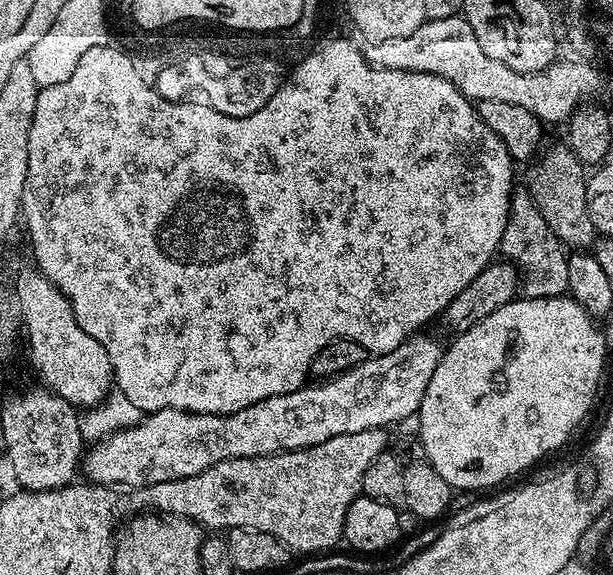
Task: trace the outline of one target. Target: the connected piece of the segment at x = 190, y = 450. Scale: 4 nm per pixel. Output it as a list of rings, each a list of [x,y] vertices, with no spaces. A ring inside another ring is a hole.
[[[415,334],[407,338],[391,352],[371,355],[360,366],[348,370],[343,375],[325,379],[319,383],[322,384],[320,386],[306,384],[296,391],[286,395],[274,395],[230,415],[206,415],[203,412],[188,412],[180,408],[151,412],[143,417],[140,423],[114,432],[110,437],[103,437],[91,447],[91,451],[87,451],[84,458],[87,479],[96,486],[146,487],[149,484],[191,477],[210,469],[217,462],[236,457],[268,456],[276,452],[294,451],[318,445],[328,438],[339,437],[340,434],[386,428],[392,423],[400,424],[404,418],[417,415],[428,382],[436,366],[440,366],[444,351],[441,343],[438,345],[432,337],[422,335],[426,334]]]

